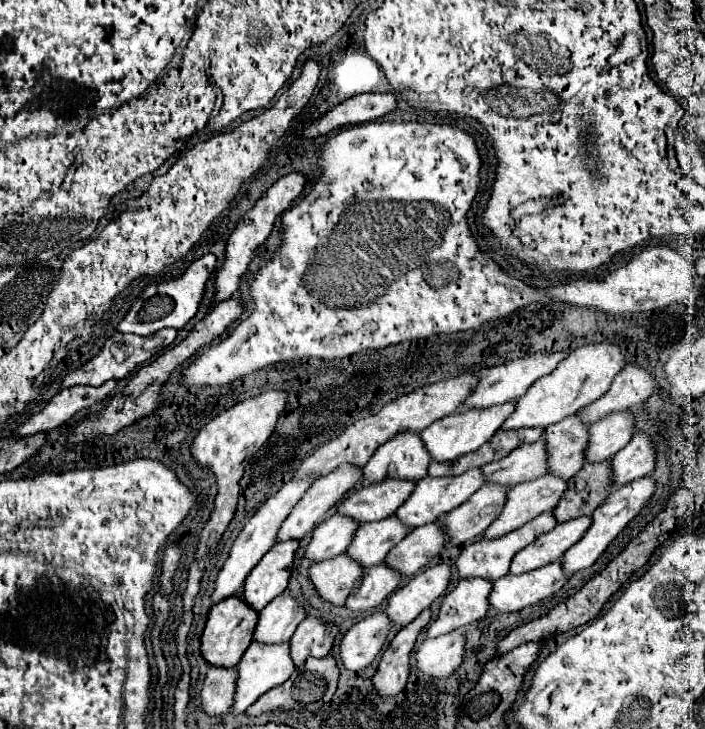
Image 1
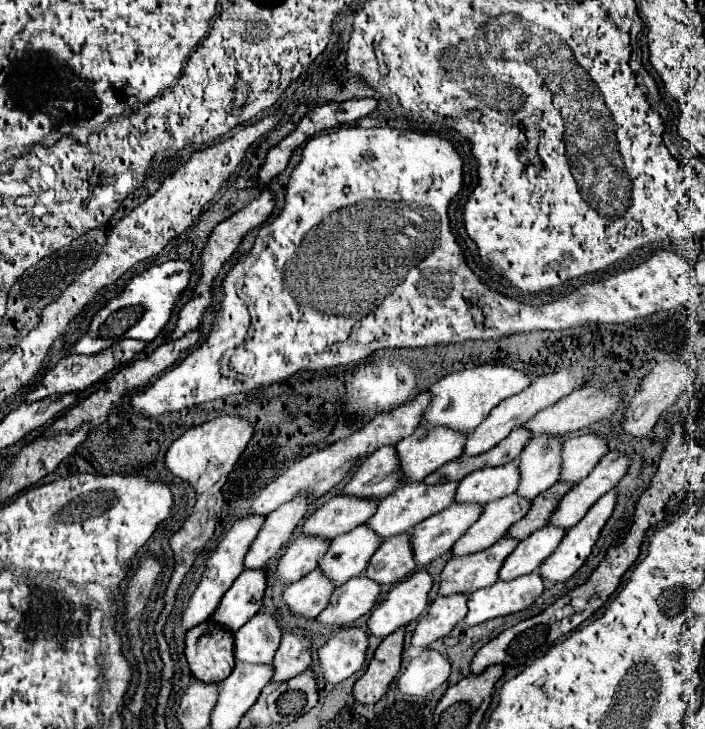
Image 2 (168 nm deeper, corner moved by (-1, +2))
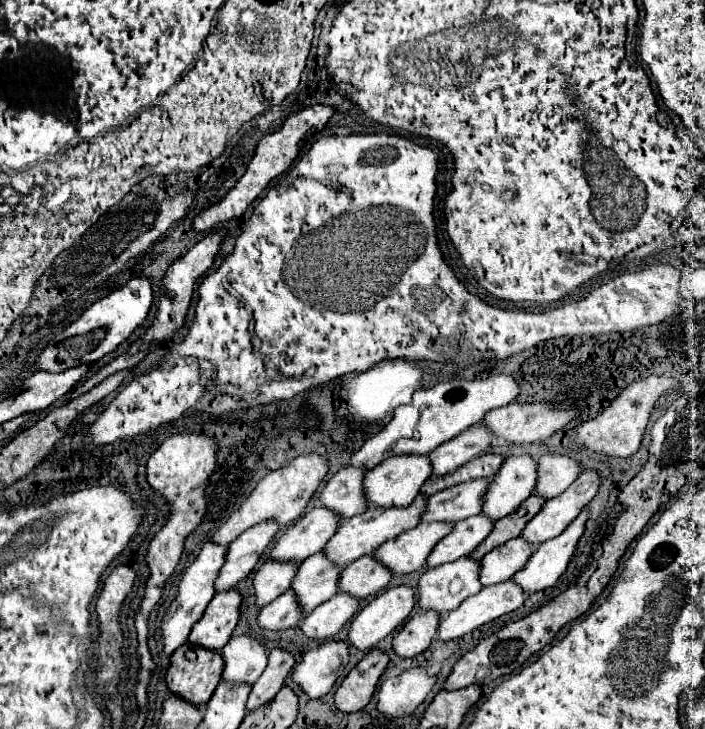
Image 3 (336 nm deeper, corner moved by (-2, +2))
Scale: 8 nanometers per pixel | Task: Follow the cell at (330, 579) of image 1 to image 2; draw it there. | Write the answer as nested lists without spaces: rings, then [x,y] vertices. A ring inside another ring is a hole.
[[[314,570],[304,580],[290,584],[282,592],[282,602],[286,604],[290,614],[310,620],[324,610],[324,604],[328,604],[328,596],[332,596],[332,592],[332,584],[328,584],[328,580],[324,580],[324,576]]]

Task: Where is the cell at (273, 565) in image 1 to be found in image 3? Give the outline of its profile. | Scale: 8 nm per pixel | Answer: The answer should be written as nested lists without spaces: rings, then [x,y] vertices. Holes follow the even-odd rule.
[[[237,588],[215,594],[203,618],[193,626],[189,642],[211,650],[221,650],[239,622],[241,602],[241,592]]]

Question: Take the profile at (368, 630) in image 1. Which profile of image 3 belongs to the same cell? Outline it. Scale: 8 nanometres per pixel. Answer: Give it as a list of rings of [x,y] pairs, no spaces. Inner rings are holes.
[[[327,640],[309,650],[293,668],[291,678],[309,698],[325,696],[349,664],[349,644],[341,640]]]

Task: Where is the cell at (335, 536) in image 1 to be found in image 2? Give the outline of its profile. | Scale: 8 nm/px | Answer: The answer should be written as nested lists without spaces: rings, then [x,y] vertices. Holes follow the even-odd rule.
[[[300,536],[294,542],[290,542],[284,550],[284,554],[276,562],[276,578],[288,586],[292,582],[298,582],[308,572],[316,570],[316,560],[324,554],[324,548],[328,548],[322,540],[308,540],[308,536]]]

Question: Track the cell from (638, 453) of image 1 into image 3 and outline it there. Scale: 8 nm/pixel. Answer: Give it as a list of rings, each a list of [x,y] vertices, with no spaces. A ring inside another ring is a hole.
[[[595,470],[581,472],[579,478],[561,496],[545,502],[541,512],[525,526],[521,536],[531,544],[543,544],[551,538],[557,538],[595,498],[599,486],[601,476]]]

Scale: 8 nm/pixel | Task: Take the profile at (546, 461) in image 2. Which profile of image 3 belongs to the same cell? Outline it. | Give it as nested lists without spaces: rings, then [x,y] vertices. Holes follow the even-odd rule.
[[[529,454],[507,458],[483,498],[483,514],[501,520],[501,516],[515,512],[533,494],[535,486],[537,460]]]

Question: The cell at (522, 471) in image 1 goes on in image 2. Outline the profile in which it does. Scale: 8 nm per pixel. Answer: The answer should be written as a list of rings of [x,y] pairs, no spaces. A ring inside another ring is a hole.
[[[516,462],[500,468],[480,468],[480,472],[472,472],[472,476],[466,476],[460,482],[454,502],[484,506],[492,500],[514,494],[516,484],[518,484]]]

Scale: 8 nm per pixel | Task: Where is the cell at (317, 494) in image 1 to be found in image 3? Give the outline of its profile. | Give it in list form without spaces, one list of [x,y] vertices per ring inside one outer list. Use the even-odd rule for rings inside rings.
[[[267,520],[265,524],[257,524],[243,532],[237,540],[233,540],[233,544],[229,544],[225,564],[215,582],[215,590],[229,590],[237,586],[243,578],[247,578],[255,570],[257,560],[265,554],[269,542],[279,532],[279,528],[281,524],[277,524],[277,520]]]

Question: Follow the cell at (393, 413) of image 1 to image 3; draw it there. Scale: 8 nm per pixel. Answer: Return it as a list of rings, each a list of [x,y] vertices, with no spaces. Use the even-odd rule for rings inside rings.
[[[301,454],[301,456],[293,458],[287,466],[283,466],[283,468],[279,468],[275,472],[269,472],[257,484],[257,488],[249,494],[249,498],[241,504],[241,508],[237,512],[233,512],[229,516],[229,520],[213,534],[211,540],[217,542],[217,544],[231,544],[247,528],[251,528],[251,526],[255,526],[255,524],[259,524],[263,520],[275,518],[281,524],[289,524],[289,522],[297,520],[303,514],[307,502],[317,492],[319,484],[327,476],[327,472],[329,472],[329,460],[323,458],[321,454]]]

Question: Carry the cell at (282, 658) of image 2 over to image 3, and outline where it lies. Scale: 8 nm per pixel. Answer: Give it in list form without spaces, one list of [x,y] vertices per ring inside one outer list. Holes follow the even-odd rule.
[[[273,648],[269,652],[269,664],[265,668],[265,672],[261,674],[261,678],[253,684],[253,690],[249,694],[249,704],[247,710],[255,710],[263,704],[267,704],[269,700],[273,700],[273,696],[281,690],[281,686],[285,684],[289,672],[295,666],[295,656],[289,650],[283,648]]]

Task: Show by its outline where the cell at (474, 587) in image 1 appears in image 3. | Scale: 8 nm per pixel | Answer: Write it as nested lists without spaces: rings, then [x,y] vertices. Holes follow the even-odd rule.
[[[417,612],[413,614],[401,632],[393,638],[393,648],[401,658],[413,658],[421,654],[429,642],[437,634],[437,624],[441,622],[441,616],[437,612]]]

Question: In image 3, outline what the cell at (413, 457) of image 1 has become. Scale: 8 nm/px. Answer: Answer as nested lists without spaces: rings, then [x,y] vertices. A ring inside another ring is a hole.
[[[347,466],[339,470],[321,490],[319,500],[325,508],[337,512],[341,520],[349,520],[349,516],[357,516],[357,512],[365,512],[365,488],[361,488],[361,480],[365,472],[361,468]]]

